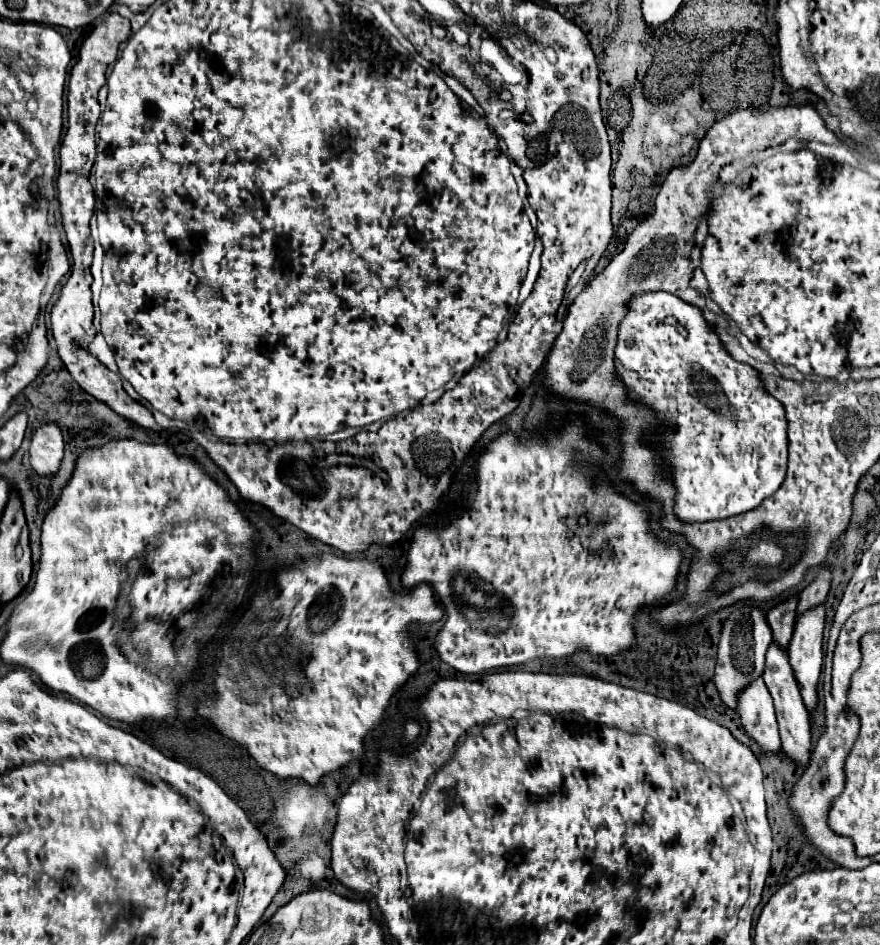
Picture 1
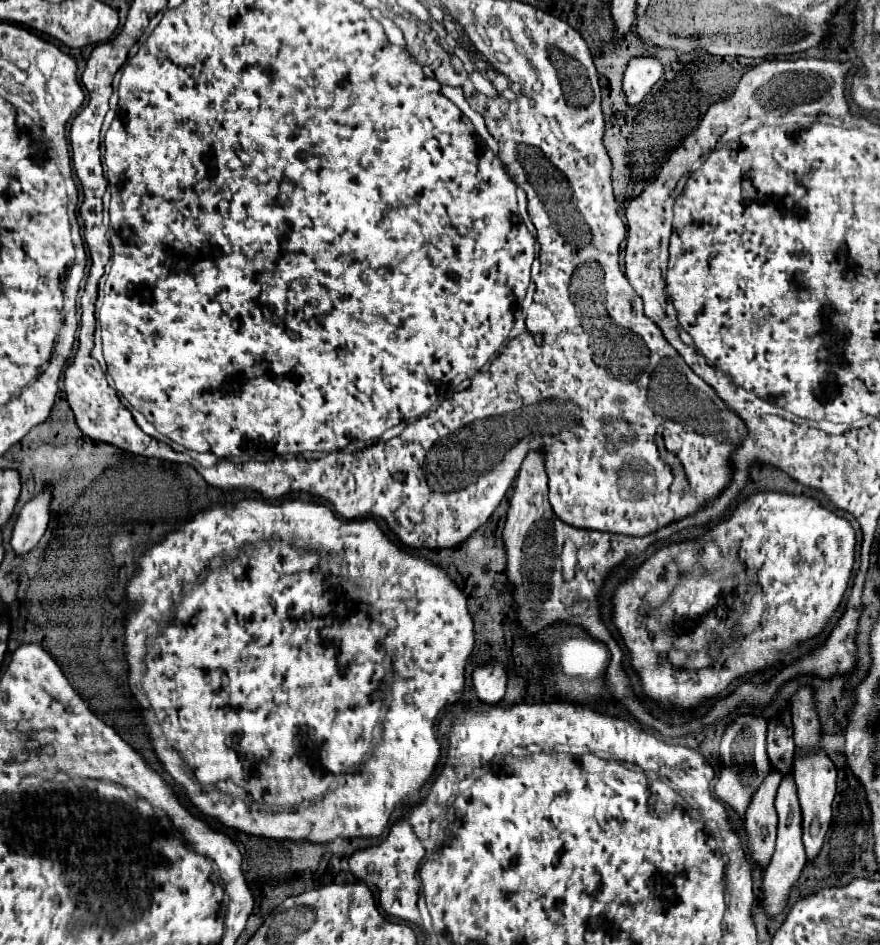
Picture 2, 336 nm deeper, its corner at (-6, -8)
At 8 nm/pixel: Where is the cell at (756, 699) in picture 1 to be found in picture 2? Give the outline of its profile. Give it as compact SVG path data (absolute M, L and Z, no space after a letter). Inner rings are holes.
M771 769L765 777L745 815L745 831L747 831L747 857L753 865L761 869L769 865L771 855L775 851L775 835L777 835L777 811L775 811L775 793L781 783L781 775Z

